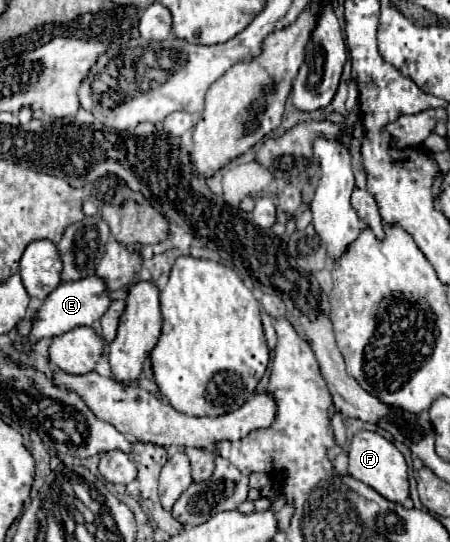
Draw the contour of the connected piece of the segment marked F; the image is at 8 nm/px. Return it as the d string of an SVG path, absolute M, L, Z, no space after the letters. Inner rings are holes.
M359 432L353 436L349 446L349 474L363 484L377 490L383 498L391 502L403 504L409 496L409 482L407 482L407 464L403 454L381 434L375 432Z

